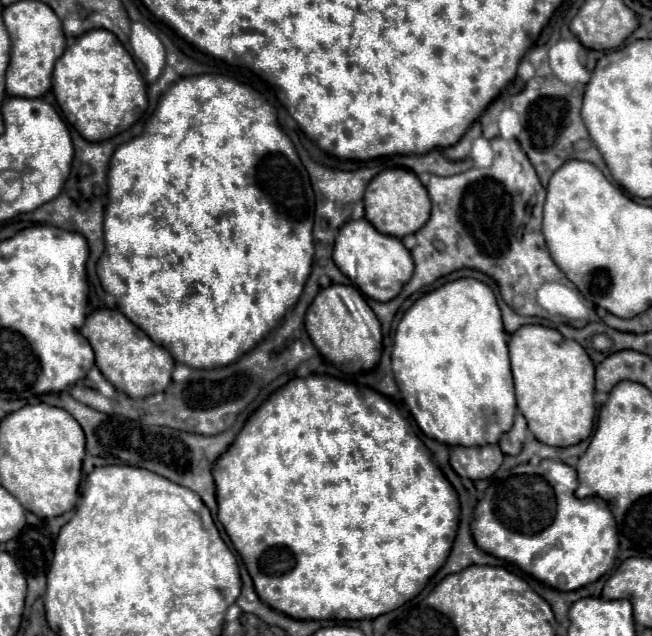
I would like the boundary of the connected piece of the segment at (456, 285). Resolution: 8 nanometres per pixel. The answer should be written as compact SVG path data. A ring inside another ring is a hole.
M460 278L424 294L400 320L394 334L392 370L400 394L418 422L420 430L450 446L496 444L512 428L516 414L514 382L508 360L506 332L494 292L480 280Z

